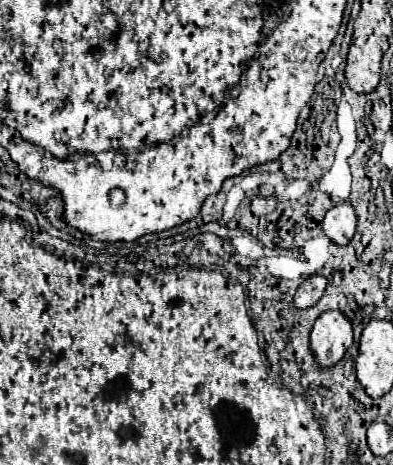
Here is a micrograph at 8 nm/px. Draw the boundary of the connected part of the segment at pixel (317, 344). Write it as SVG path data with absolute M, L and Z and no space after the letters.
M341 310L323 312L311 330L311 350L321 366L337 364L353 344L353 326Z

